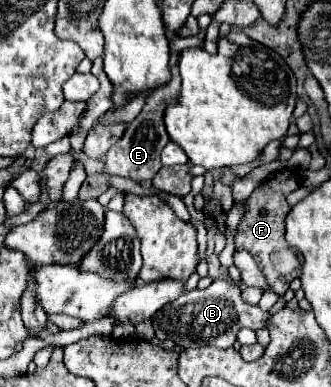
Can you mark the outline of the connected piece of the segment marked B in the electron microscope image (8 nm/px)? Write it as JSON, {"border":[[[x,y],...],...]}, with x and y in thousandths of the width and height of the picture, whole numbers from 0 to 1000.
{"border":[[[647,724],[616,749],[574,749],[568,760],[550,760],[526,780],[508,780],[465,811],[459,837],[471,853],[477,879],[526,879],[538,894],[574,899],[574,894],[659,894],[659,899],[695,899],[707,889],[713,858],[725,848],[810,848],[816,842],[816,811],[785,801],[785,791],[755,791],[725,770],[725,739],[689,724]]]}

